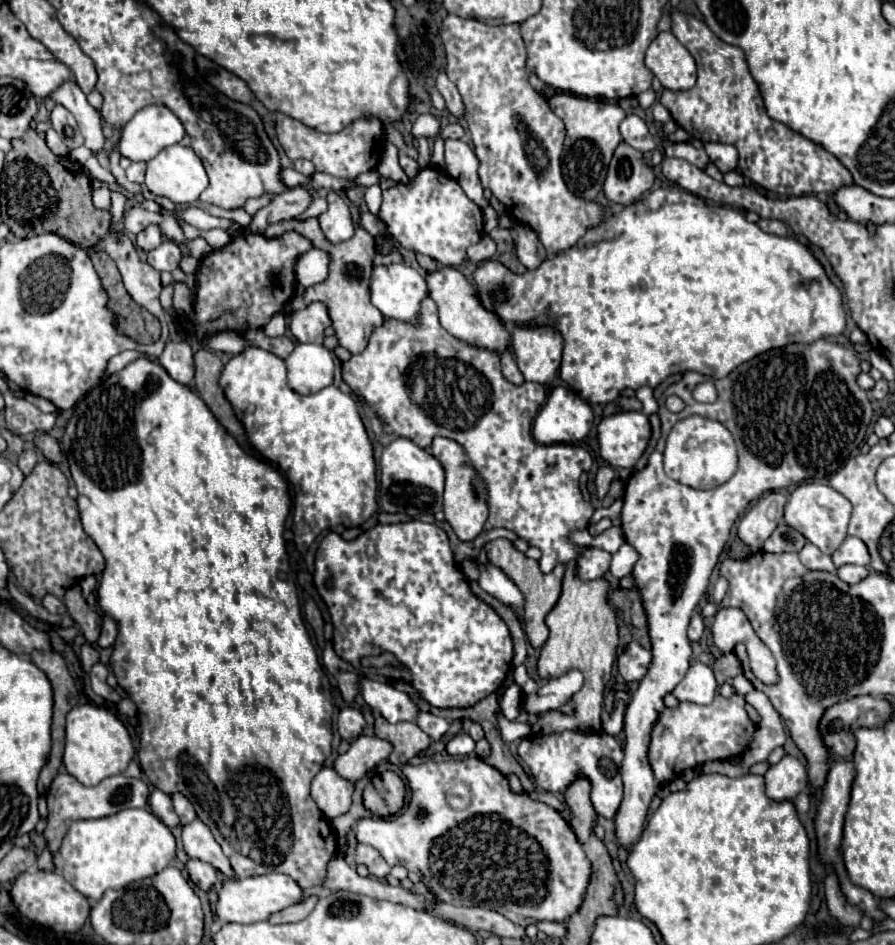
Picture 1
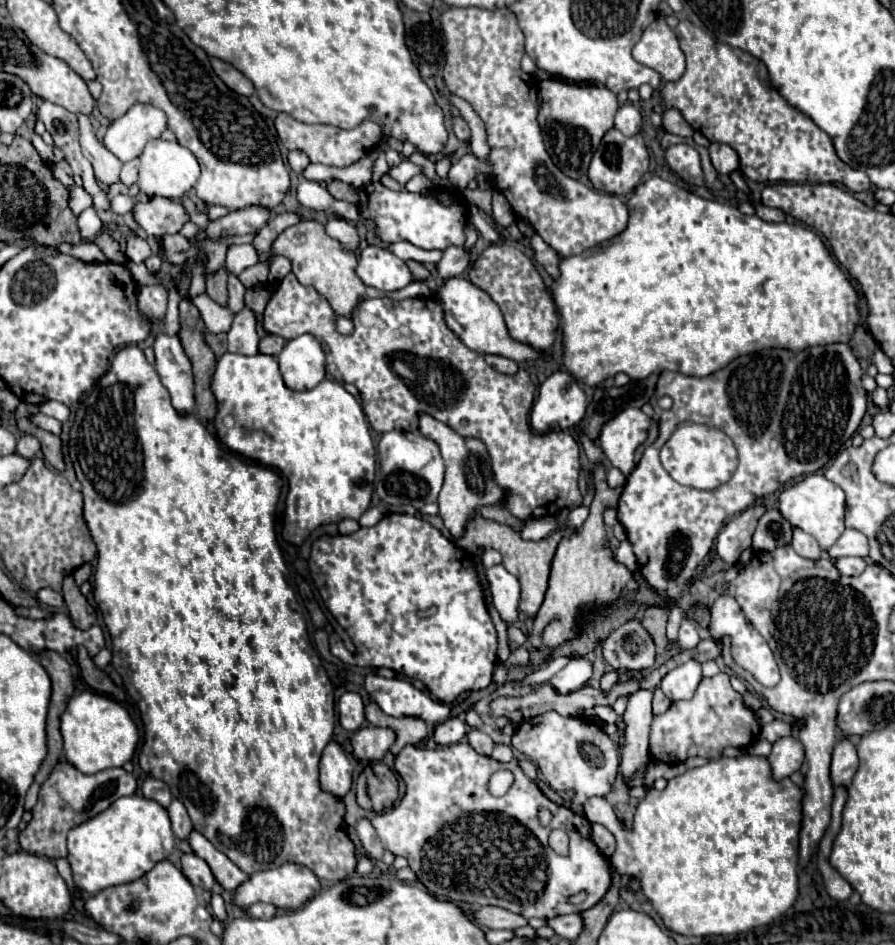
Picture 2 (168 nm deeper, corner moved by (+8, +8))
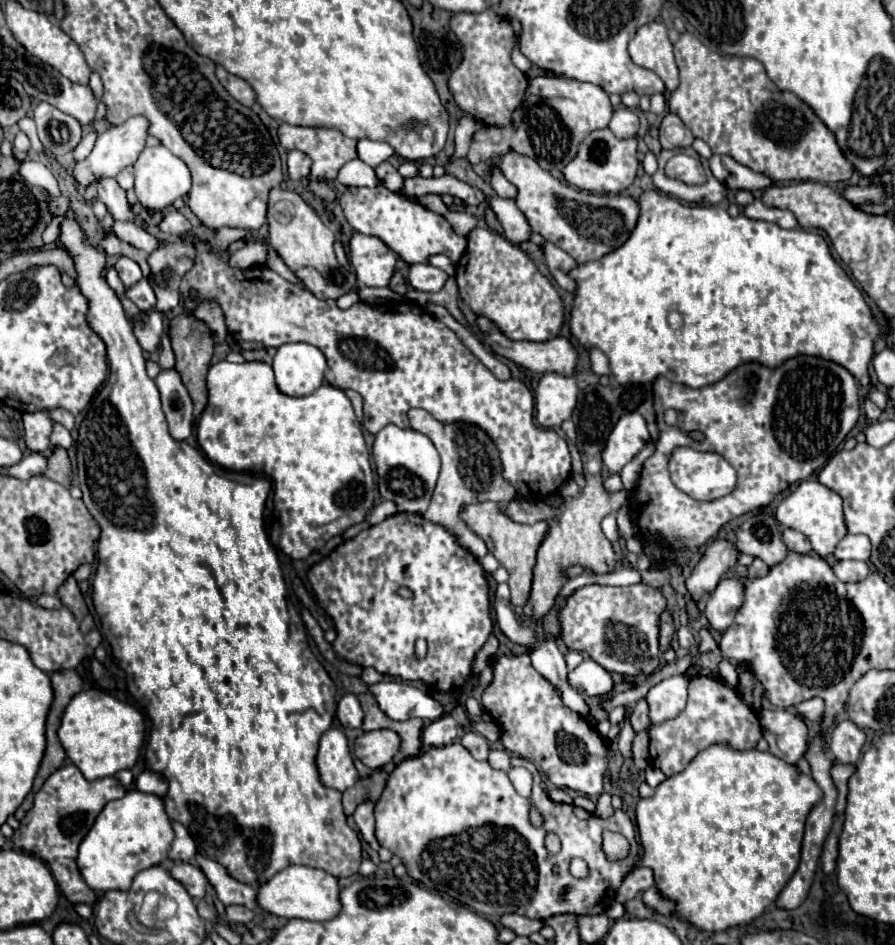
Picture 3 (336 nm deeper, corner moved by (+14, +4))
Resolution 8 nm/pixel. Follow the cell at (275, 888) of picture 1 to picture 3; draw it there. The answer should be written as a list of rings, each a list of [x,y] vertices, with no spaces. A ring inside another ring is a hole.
[[[288,866],[278,872],[270,882],[258,888],[258,904],[262,910],[282,918],[304,918],[304,920],[332,920],[340,912],[340,884],[338,878],[310,866]]]

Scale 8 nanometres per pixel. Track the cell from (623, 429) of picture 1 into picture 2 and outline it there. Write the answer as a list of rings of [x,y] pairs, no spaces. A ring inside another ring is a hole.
[[[626,408],[600,430],[600,448],[624,476],[634,468],[634,452],[646,440],[650,418],[640,408]]]

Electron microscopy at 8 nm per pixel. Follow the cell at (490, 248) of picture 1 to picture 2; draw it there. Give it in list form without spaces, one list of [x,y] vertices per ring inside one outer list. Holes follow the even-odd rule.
[[[450,246],[444,250],[442,260],[436,264],[442,278],[460,276],[470,266],[470,250],[466,246]]]

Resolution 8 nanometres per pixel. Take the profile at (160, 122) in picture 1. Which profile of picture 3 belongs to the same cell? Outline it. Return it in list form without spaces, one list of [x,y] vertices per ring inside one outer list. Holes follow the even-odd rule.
[[[134,116],[134,118],[128,118],[124,124],[112,126],[104,134],[100,134],[96,138],[94,150],[84,160],[76,162],[76,166],[74,166],[74,180],[76,180],[76,184],[80,188],[86,188],[92,182],[98,182],[102,178],[114,178],[120,170],[124,170],[126,166],[134,164],[138,154],[144,150],[146,130],[148,130],[148,122],[142,116]]]

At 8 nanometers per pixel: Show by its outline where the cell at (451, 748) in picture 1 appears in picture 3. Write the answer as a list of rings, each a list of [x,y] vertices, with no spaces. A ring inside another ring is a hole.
[[[442,716],[430,722],[422,732],[422,744],[426,746],[446,746],[456,740],[456,720],[452,716]]]

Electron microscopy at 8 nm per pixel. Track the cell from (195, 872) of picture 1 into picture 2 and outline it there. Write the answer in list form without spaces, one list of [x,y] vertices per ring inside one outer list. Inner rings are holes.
[[[192,852],[182,854],[182,872],[194,886],[198,886],[202,890],[212,890],[212,886],[216,882],[208,864]]]

